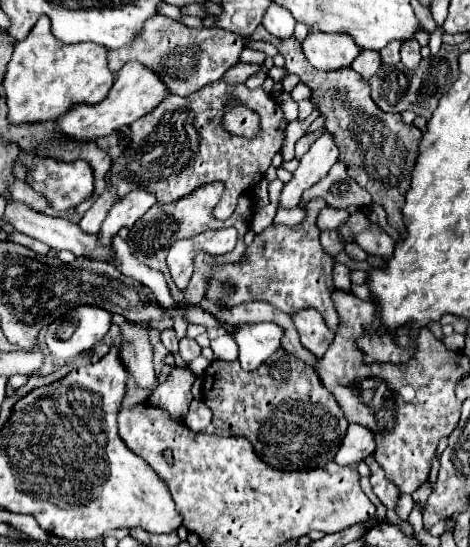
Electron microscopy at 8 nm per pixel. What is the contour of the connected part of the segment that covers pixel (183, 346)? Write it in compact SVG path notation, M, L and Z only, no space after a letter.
M185 337L185 339L181 339L181 341L179 341L179 355L183 357L183 361L185 361L185 363L191 363L195 357L199 357L199 355L201 355L201 347L197 345L197 341L195 341L195 339Z

